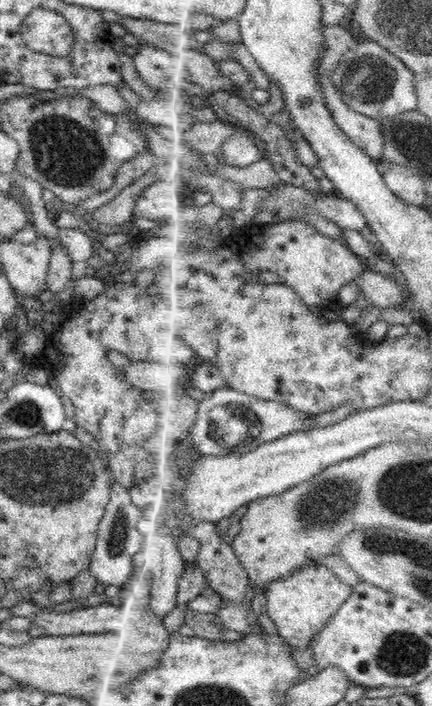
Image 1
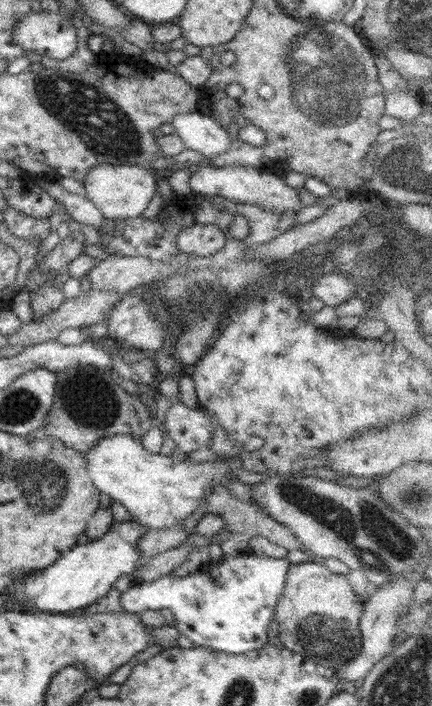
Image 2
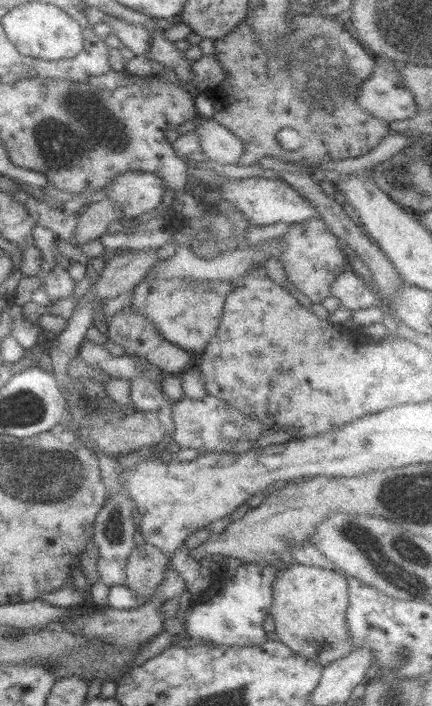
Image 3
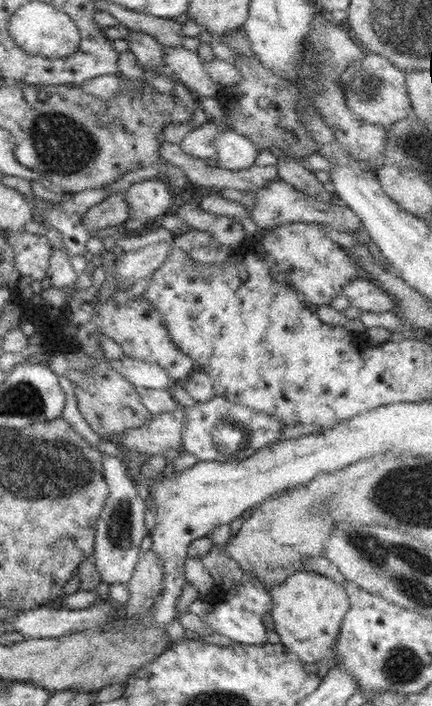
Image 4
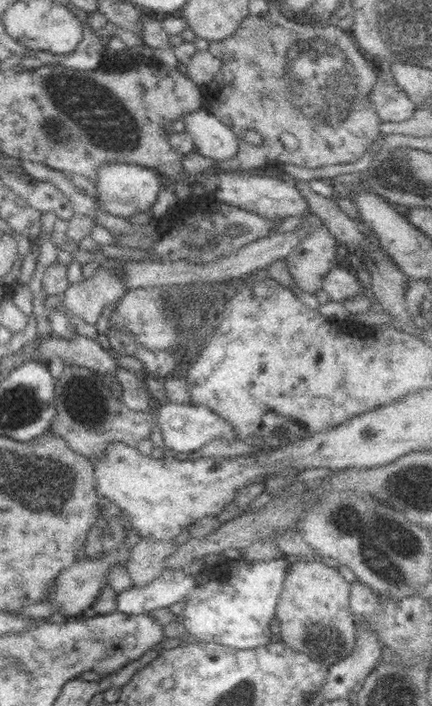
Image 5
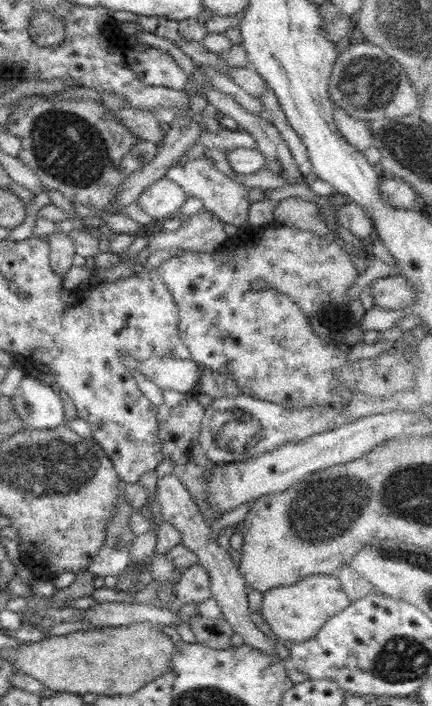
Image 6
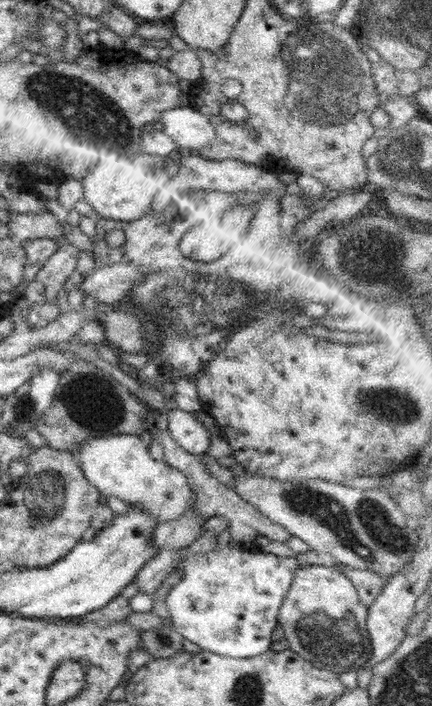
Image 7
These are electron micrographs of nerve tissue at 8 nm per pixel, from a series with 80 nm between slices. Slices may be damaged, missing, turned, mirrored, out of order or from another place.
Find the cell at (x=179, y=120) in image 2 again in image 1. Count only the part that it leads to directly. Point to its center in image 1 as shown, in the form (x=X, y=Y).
(x=239, y=151)

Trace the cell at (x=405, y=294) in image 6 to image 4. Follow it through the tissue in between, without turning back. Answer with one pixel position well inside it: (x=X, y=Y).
(x=363, y=294)

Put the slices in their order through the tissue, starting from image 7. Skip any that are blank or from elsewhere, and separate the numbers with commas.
7, 2, 5, 3, 4, 1, 6

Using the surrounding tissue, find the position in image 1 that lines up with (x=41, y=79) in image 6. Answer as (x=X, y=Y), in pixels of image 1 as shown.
(x=40, y=84)

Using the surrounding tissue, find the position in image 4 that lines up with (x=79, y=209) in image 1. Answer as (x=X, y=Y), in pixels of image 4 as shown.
(x=80, y=202)

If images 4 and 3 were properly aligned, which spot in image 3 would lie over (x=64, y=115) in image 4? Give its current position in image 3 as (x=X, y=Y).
(x=65, y=115)

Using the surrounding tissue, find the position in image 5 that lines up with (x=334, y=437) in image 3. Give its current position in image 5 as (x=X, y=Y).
(x=335, y=429)

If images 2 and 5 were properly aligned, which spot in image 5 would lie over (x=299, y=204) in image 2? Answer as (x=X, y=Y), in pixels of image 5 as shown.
(x=299, y=203)

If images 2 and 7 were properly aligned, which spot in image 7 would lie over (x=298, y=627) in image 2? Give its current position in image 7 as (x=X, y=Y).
(x=302, y=630)

